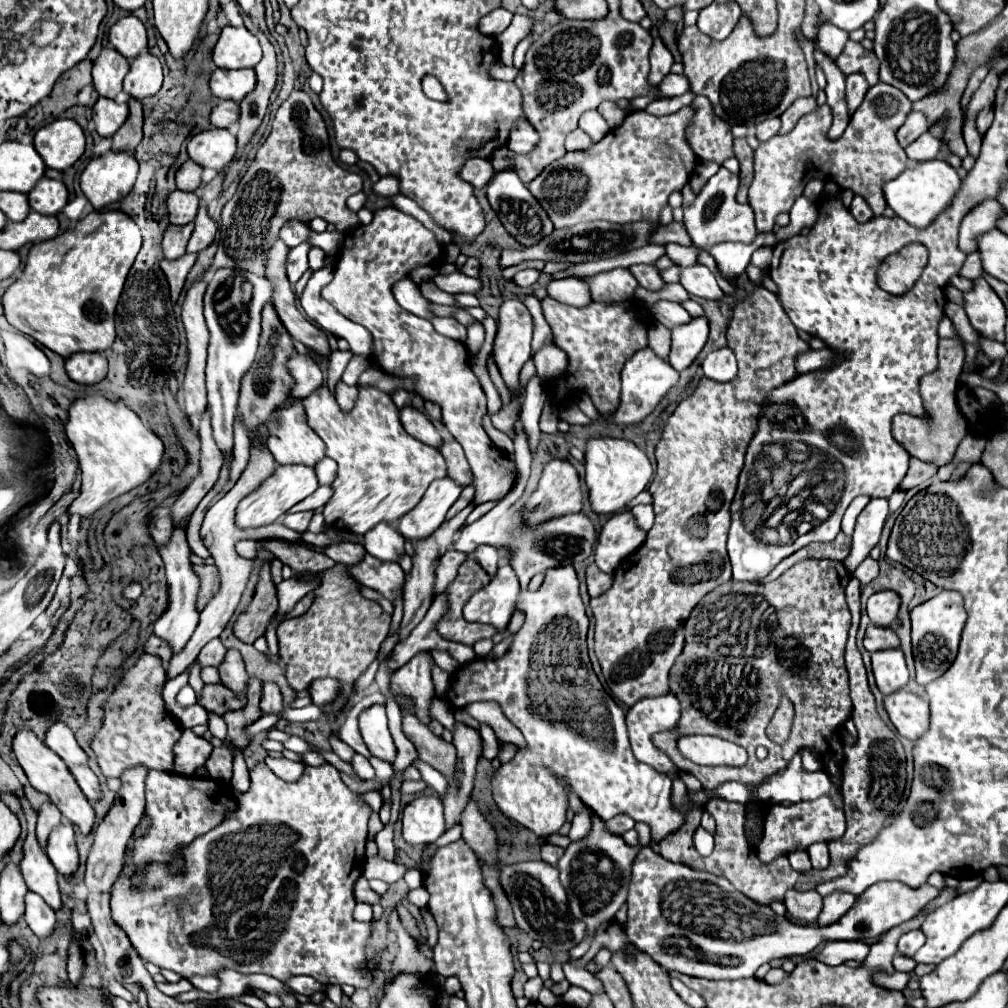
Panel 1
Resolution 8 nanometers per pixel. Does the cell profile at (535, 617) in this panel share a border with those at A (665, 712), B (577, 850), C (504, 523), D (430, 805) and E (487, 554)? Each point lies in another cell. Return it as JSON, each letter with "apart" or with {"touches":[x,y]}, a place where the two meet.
{"A":{"touches":[632,750]},"B":{"touches":[599,817]},"C":{"touches":[560,565]},"D":"apart","E":"apart"}

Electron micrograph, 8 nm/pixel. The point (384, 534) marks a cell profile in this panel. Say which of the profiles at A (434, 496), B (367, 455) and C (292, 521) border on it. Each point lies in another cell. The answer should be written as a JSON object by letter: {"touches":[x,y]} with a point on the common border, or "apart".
{"A":{"touches":[400,532]},"B":{"touches":[378,523]},"C":"apart"}

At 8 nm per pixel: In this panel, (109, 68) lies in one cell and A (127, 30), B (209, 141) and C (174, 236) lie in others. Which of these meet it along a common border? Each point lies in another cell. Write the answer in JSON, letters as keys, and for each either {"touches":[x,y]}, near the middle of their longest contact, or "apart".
{"A":{"touches":[120,52]},"B":"apart","C":"apart"}

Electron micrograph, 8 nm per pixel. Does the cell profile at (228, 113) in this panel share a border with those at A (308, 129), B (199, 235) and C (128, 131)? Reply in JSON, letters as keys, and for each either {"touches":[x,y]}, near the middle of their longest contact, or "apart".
{"A":"apart","B":"apart","C":"apart"}

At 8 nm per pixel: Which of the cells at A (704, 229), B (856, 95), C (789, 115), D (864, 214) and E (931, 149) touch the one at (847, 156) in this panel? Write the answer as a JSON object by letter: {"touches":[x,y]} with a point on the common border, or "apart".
{"A":{"touches":[754,217]},"B":{"touches":[861,103]},"C":{"touches":[795,125]},"D":{"touches":[866,203]},"E":{"touches":[906,155]}}

